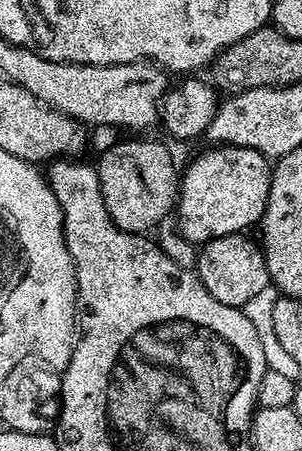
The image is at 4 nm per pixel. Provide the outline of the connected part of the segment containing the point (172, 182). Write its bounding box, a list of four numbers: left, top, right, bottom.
[95,139,178,233]

